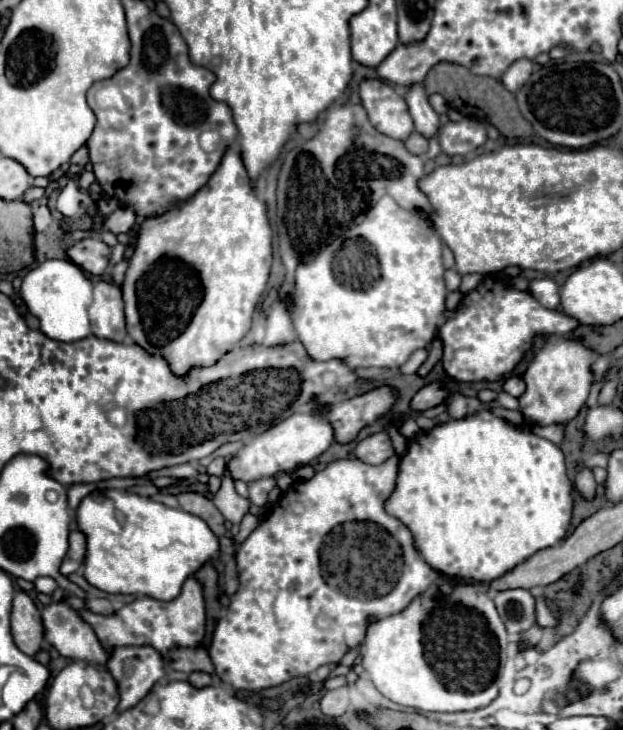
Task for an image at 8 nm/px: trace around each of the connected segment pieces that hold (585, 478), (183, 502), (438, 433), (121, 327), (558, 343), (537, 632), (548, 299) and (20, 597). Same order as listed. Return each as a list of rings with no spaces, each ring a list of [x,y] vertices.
[[[582,469],[582,471],[576,475],[574,487],[576,487],[576,491],[578,491],[586,501],[592,501],[592,499],[596,497],[596,481],[594,481],[590,469]]]
[[[182,493],[182,495],[178,495],[178,503],[186,513],[192,513],[192,515],[204,519],[218,537],[224,535],[224,517],[210,499],[206,499],[200,493]]]
[[[486,409],[468,419],[446,421],[410,439],[386,511],[412,531],[416,549],[432,569],[448,577],[490,583],[536,551],[564,539],[572,517],[572,483],[566,477],[564,455],[554,443],[512,427]]]
[[[108,281],[94,283],[94,303],[90,307],[92,335],[98,339],[110,339],[114,343],[126,343],[124,303],[120,287]]]
[[[548,335],[544,347],[536,353],[534,361],[524,373],[524,381],[528,387],[526,393],[518,399],[520,413],[538,425],[566,425],[568,421],[572,421],[588,399],[588,391],[594,381],[590,371],[592,361],[594,351],[590,351],[582,343],[570,337]]]
[[[532,625],[530,629],[520,633],[520,637],[518,637],[518,649],[524,651],[524,649],[530,649],[530,647],[536,647],[540,643],[540,639],[542,639],[542,627]]]
[[[532,279],[530,281],[530,293],[546,309],[558,309],[560,307],[560,287],[552,279]]]
[[[24,591],[16,593],[12,603],[12,635],[18,649],[30,657],[44,647],[42,615]]]

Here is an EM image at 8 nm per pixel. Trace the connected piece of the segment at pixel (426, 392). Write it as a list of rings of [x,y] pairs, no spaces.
[[[430,383],[430,385],[422,387],[422,389],[412,397],[410,409],[412,409],[414,413],[422,413],[422,411],[426,411],[426,409],[430,409],[430,407],[440,405],[440,403],[446,399],[446,395],[448,395],[448,391],[442,389],[440,383]]]

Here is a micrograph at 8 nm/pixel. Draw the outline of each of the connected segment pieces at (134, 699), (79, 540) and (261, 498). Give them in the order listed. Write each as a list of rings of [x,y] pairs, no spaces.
[[[118,647],[108,657],[108,671],[112,673],[118,687],[120,695],[118,709],[124,711],[142,701],[142,697],[146,697],[146,693],[154,687],[154,683],[164,677],[164,661],[160,653],[154,651],[152,647]]]
[[[72,531],[70,533],[70,549],[62,561],[60,573],[70,575],[70,573],[78,571],[84,563],[84,557],[86,557],[86,537],[80,531]]]
[[[268,477],[268,479],[260,479],[260,481],[254,481],[248,485],[248,501],[252,505],[258,505],[262,507],[266,503],[266,497],[268,497],[268,491],[272,491],[276,485],[276,477]]]

